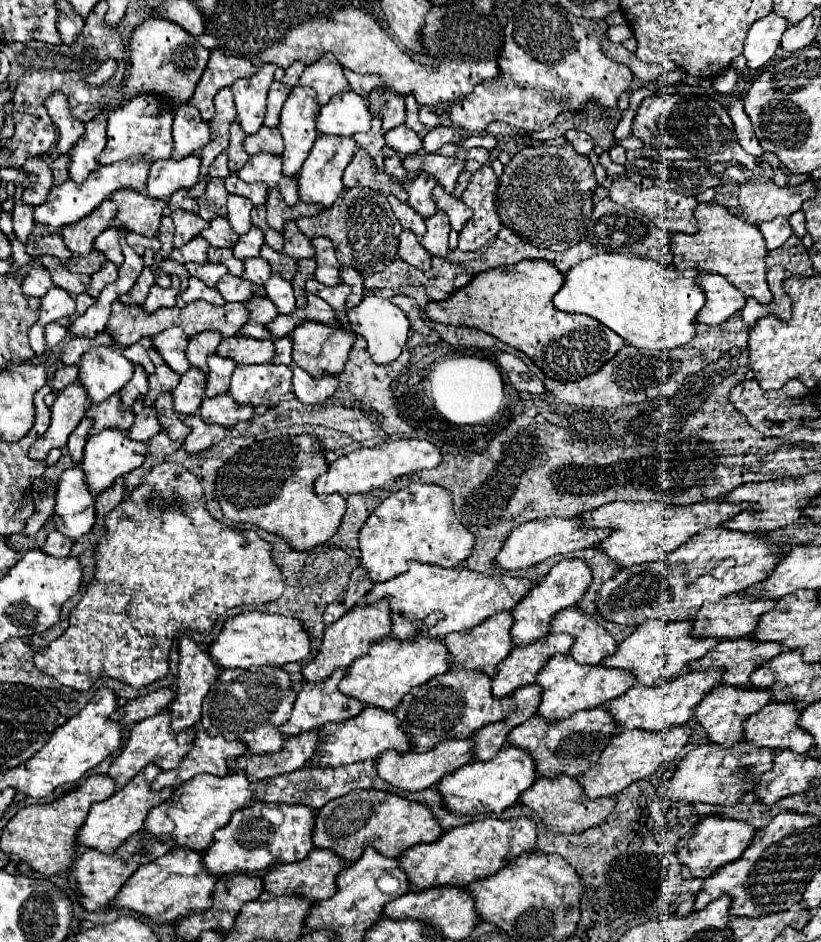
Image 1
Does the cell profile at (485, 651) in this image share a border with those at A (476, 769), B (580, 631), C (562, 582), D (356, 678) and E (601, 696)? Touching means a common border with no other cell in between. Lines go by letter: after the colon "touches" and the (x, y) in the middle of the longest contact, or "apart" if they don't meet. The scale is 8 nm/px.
A: apart
B: apart
C: touches (511, 628)
D: touches (447, 653)
E: apart

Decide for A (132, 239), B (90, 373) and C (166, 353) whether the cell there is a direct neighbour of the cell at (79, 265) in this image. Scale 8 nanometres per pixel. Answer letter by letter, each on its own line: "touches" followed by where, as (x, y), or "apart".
A: apart
B: apart
C: apart

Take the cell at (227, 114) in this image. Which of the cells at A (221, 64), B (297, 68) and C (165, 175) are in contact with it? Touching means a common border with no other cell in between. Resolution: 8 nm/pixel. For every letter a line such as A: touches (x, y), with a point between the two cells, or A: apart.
A: touches (214, 103)
B: apart
C: touches (199, 166)

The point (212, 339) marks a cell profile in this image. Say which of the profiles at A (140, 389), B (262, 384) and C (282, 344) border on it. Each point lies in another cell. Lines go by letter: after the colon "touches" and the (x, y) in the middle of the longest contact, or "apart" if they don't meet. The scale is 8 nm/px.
A: apart
B: apart
C: apart

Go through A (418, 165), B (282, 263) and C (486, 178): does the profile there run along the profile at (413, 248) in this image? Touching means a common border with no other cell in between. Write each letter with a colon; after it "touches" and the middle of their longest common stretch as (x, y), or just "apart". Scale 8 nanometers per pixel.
A: apart
B: apart
C: apart

